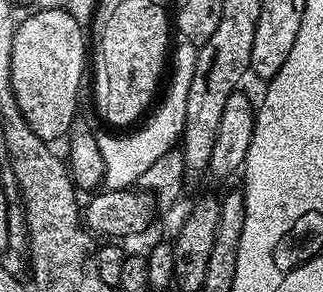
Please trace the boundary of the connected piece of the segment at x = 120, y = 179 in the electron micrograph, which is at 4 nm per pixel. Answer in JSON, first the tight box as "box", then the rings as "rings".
{"box":[96,41,198,191],"rings":[[[183,41],[177,42],[177,44],[170,55],[172,80],[168,83],[168,92],[165,93],[164,100],[162,100],[162,95],[151,114],[135,129],[129,130],[127,133],[108,133],[112,135],[100,133],[96,135],[98,149],[102,153],[102,165],[104,166],[102,187],[105,191],[127,191],[135,188],[146,169],[149,169],[150,165],[154,164],[154,161],[157,161],[167,151],[173,150],[177,146],[178,137],[184,134],[186,97],[190,93],[190,81],[194,78],[198,47],[195,43]]]}

